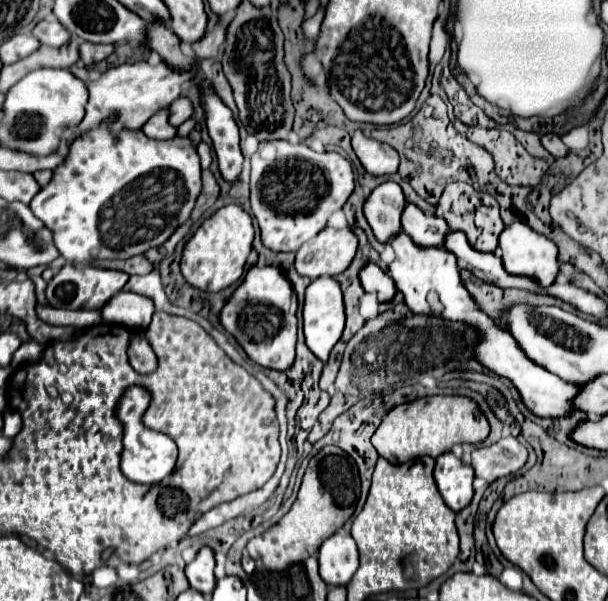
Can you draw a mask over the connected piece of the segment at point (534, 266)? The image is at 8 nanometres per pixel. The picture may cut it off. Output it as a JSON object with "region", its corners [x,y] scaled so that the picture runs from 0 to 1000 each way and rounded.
{"region":[[[842,371],[839,378],[829,381],[829,388],[822,391],[822,431],[836,454],[849,461],[875,461],[878,468],[888,471],[891,481],[898,481],[901,474],[911,474],[921,454],[918,411],[901,394],[895,394],[891,388],[882,388],[865,371]]]}

